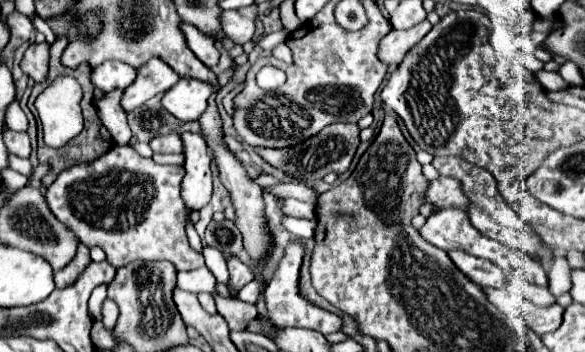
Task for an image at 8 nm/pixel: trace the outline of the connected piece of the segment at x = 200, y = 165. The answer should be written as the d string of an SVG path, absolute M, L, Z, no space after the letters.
M183 132L185 154L185 178L181 184L181 196L189 208L201 210L211 198L211 154L203 136Z

